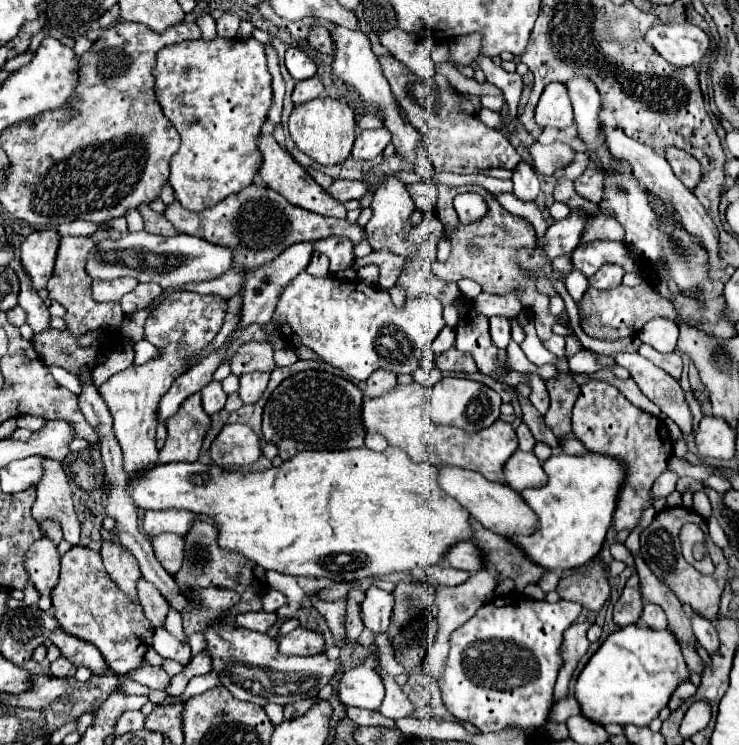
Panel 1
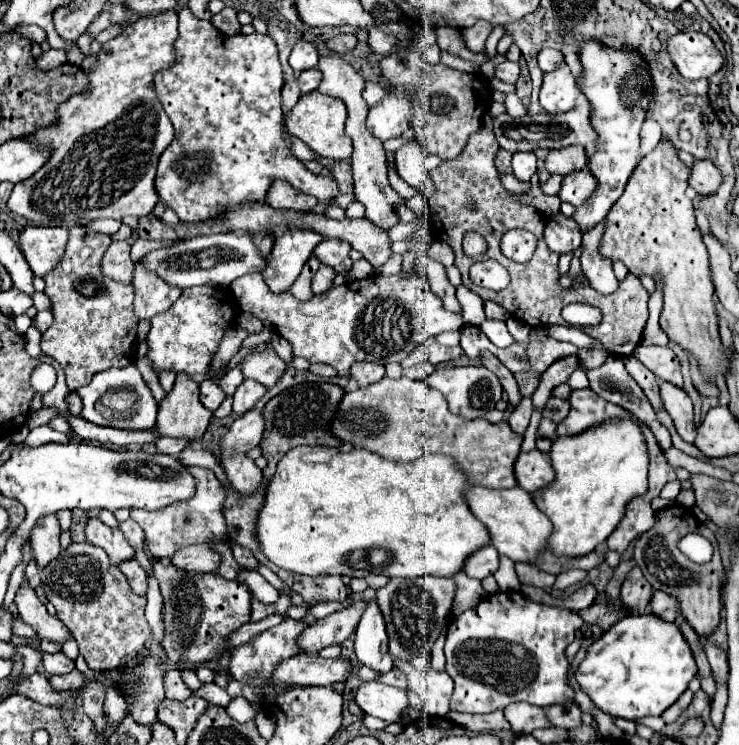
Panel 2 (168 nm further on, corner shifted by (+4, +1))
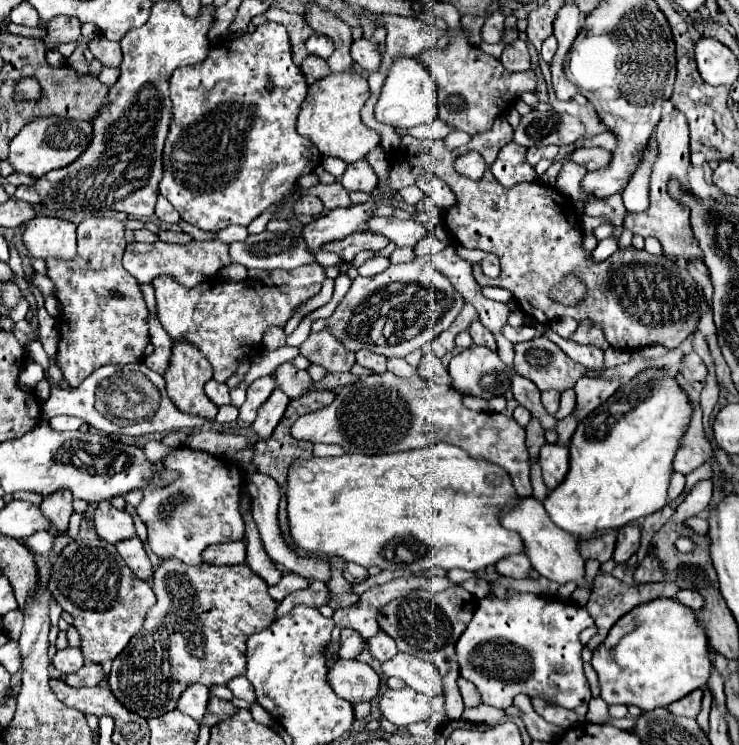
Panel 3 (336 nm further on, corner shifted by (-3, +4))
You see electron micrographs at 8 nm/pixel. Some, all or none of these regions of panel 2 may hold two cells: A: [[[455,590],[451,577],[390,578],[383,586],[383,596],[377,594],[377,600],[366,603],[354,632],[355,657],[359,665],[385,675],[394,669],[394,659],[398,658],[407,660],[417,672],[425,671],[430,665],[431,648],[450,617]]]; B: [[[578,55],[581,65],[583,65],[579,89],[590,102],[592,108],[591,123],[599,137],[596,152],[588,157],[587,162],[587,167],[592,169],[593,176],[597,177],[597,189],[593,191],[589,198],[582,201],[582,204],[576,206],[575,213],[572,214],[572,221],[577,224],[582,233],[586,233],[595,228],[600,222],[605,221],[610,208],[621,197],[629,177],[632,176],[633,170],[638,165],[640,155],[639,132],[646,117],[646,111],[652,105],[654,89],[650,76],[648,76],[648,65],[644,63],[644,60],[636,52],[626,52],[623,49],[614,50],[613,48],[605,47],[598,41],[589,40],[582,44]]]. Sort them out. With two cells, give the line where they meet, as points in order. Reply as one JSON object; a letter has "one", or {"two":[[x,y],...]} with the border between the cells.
{"A":{"two":[[376,600],[385,625],[388,651],[393,659]]},"B":"one"}

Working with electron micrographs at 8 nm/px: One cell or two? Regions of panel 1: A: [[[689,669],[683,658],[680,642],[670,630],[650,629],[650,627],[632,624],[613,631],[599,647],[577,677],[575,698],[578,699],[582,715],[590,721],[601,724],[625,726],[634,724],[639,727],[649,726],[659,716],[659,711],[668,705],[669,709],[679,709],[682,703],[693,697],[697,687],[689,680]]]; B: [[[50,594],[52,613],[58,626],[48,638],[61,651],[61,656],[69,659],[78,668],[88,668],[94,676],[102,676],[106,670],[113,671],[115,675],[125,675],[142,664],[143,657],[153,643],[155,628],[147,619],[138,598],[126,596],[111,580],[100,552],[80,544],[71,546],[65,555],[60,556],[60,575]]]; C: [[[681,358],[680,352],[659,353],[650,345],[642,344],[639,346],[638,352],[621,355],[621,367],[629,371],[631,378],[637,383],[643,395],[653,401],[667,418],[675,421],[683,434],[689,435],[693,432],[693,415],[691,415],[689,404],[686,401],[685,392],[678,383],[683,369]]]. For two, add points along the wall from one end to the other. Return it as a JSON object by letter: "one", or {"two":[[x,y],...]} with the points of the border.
{"A":{"two":[[689,681],[682,682],[676,687],[669,697],[668,704]]},"B":{"two":[[58,625],[67,632],[88,640],[99,651],[108,669]]},"C":{"two":[[637,352],[657,366],[677,380]]}}

